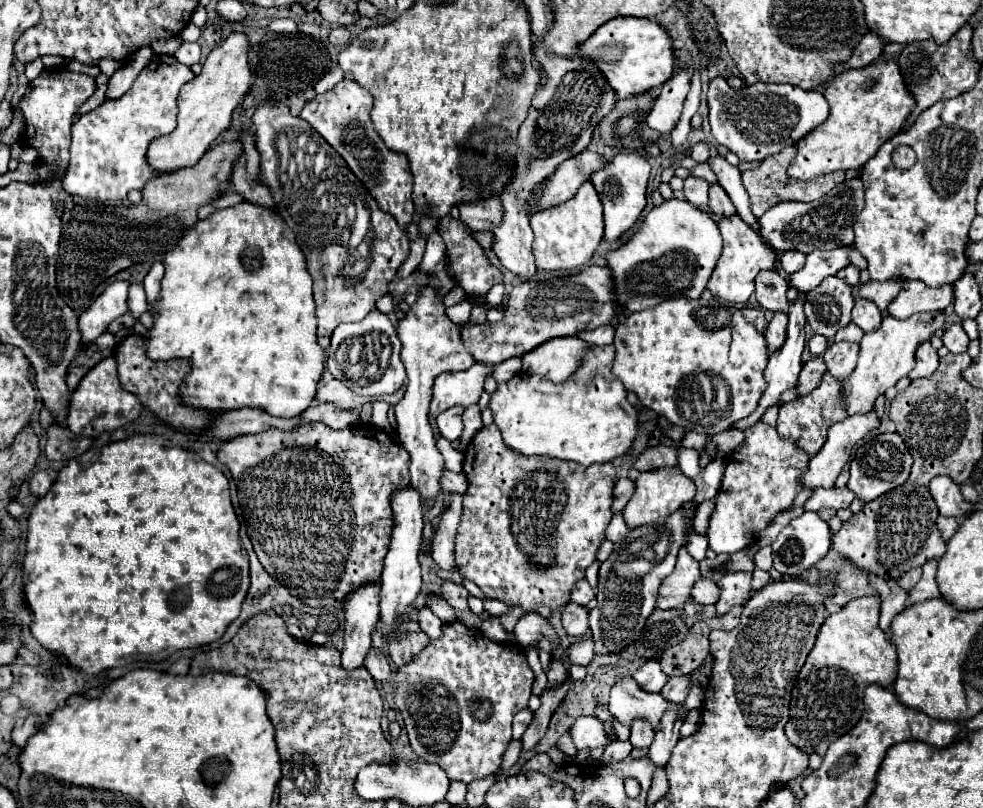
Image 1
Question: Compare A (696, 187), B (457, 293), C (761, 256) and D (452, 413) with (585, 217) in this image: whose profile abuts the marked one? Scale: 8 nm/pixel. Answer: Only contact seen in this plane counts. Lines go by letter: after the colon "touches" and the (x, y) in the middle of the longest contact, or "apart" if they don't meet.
A: apart
B: apart
C: apart
D: apart

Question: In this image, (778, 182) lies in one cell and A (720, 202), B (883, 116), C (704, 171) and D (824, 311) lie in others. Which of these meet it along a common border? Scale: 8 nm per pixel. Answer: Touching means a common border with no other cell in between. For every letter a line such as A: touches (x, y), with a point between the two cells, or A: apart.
A: apart
B: touches (808, 180)
C: apart
D: apart

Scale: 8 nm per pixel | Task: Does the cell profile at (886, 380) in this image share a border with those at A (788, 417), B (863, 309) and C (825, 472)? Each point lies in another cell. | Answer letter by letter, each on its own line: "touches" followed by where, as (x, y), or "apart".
A: touches (842, 399)
B: touches (877, 327)
C: touches (860, 412)

